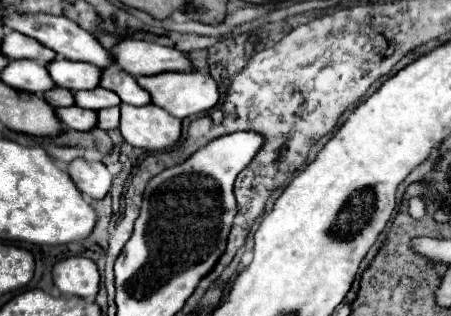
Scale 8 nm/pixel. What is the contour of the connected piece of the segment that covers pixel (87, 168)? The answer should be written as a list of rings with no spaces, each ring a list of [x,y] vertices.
[[[76,158],[68,164],[66,172],[76,184],[76,188],[82,194],[88,194],[92,198],[104,198],[112,184],[112,174],[102,162],[96,162],[96,160]]]

